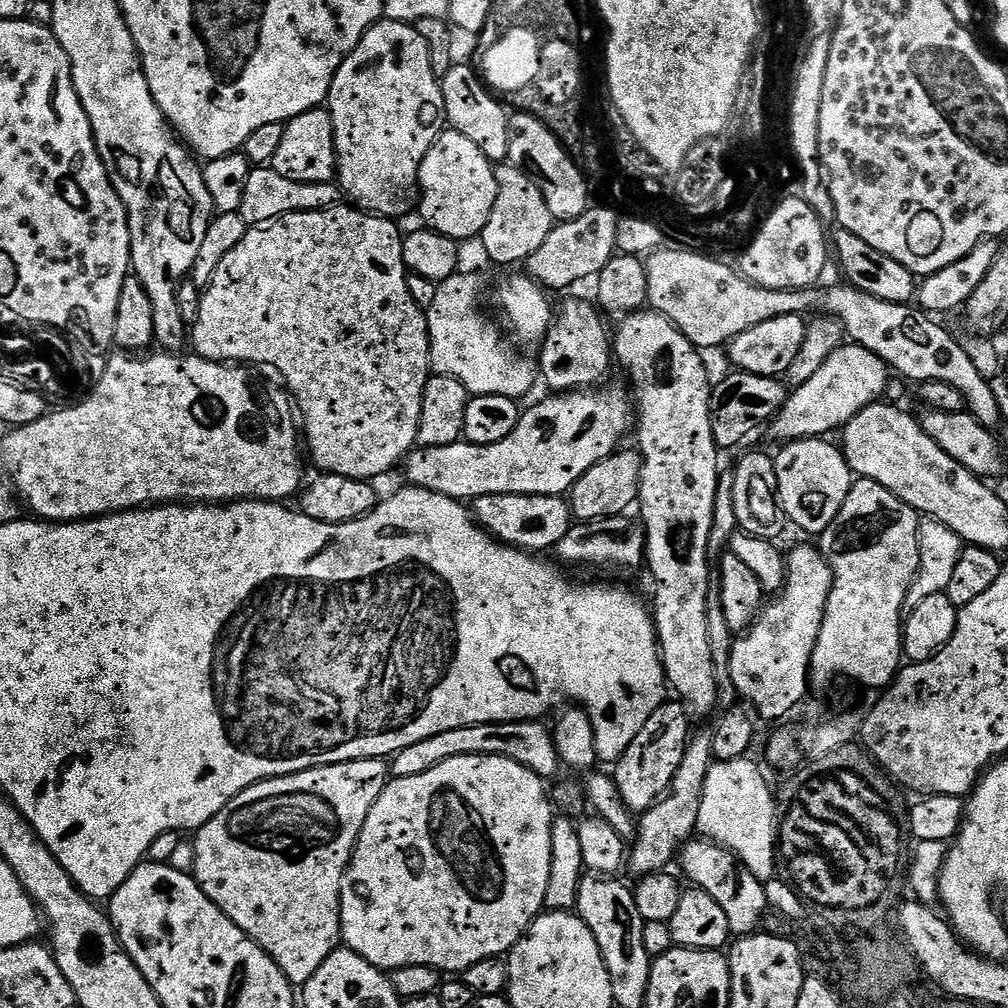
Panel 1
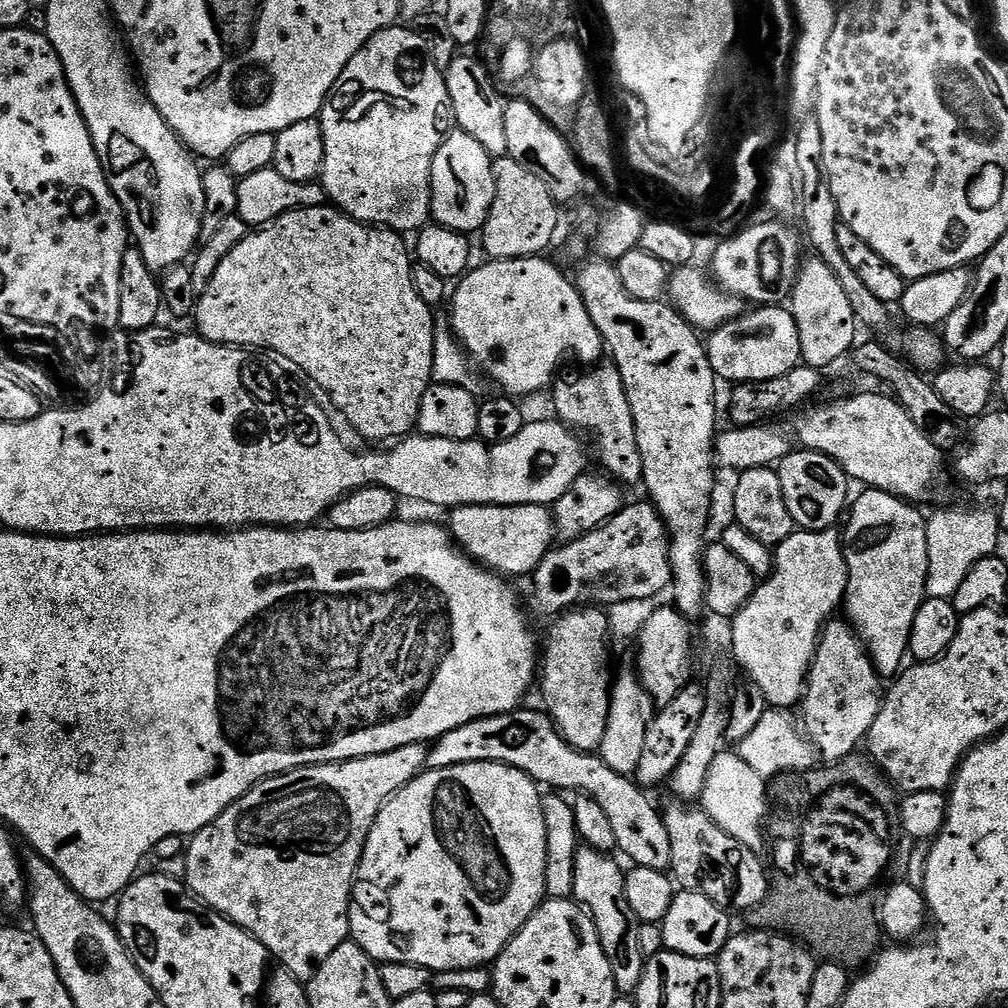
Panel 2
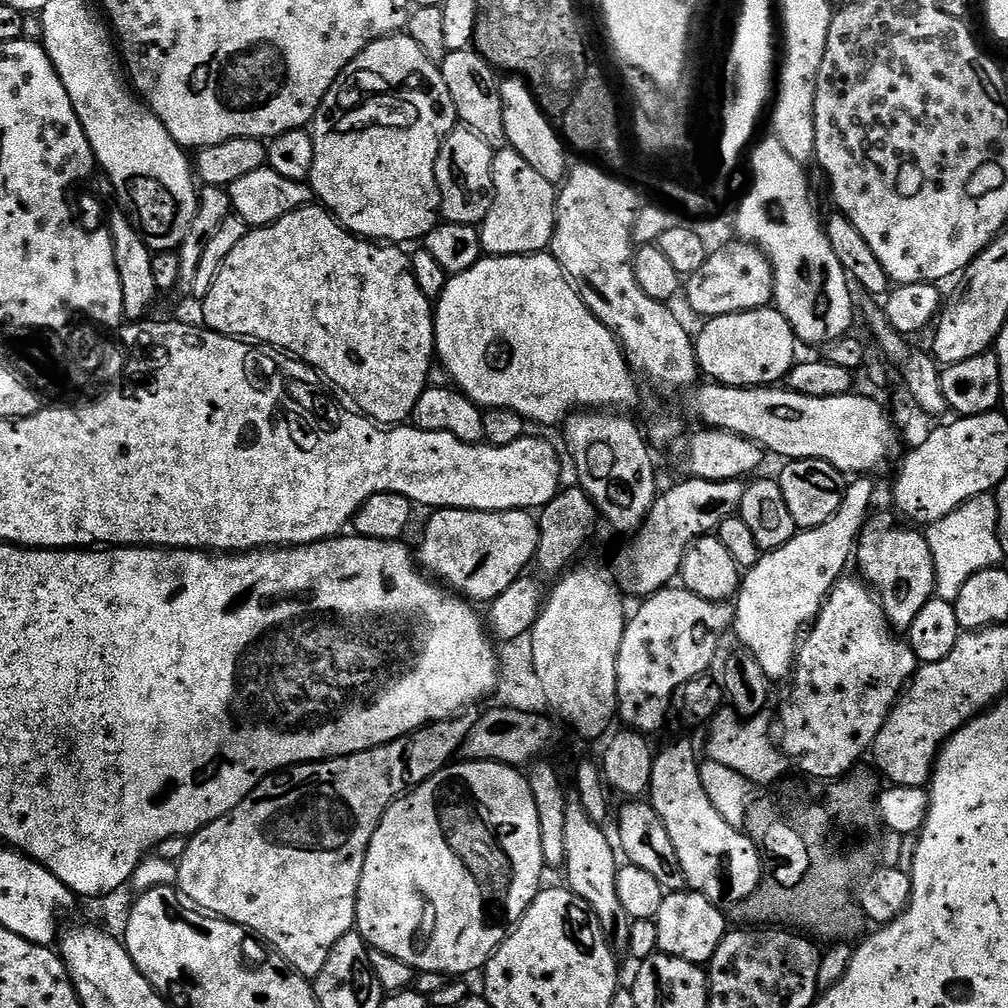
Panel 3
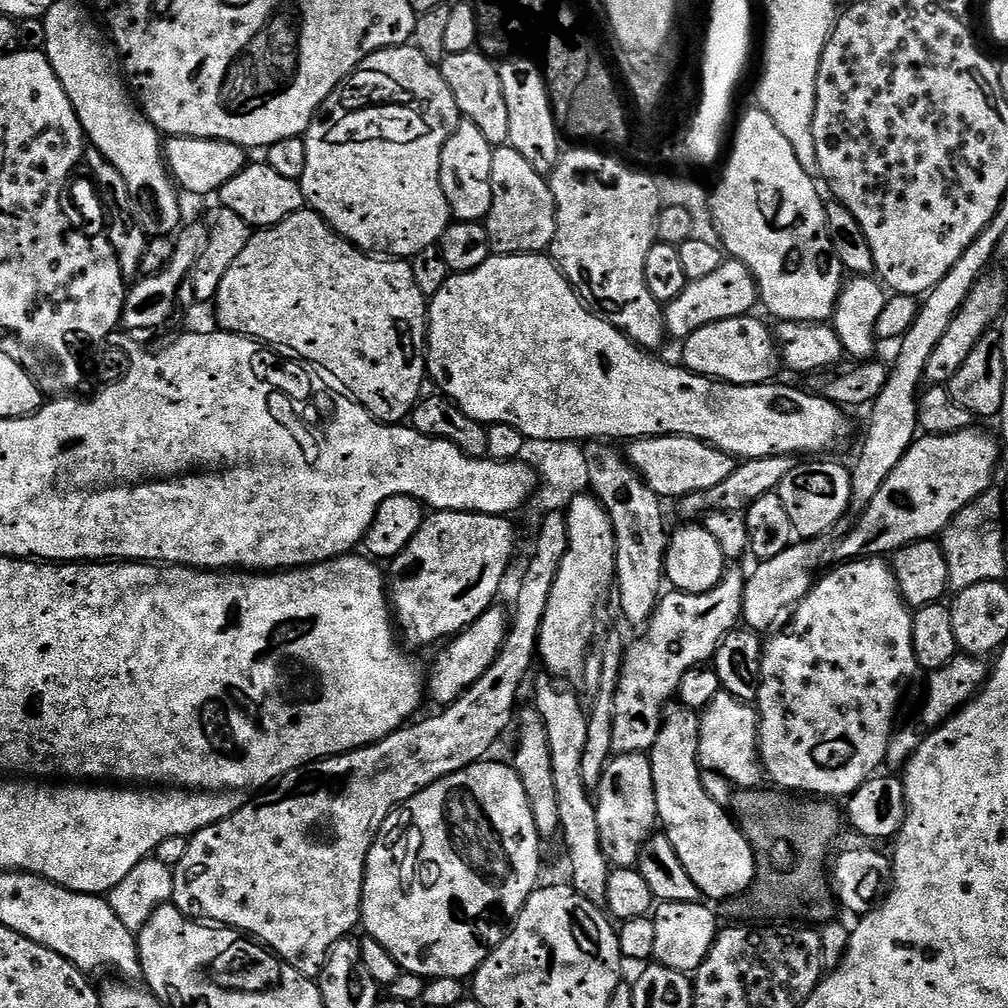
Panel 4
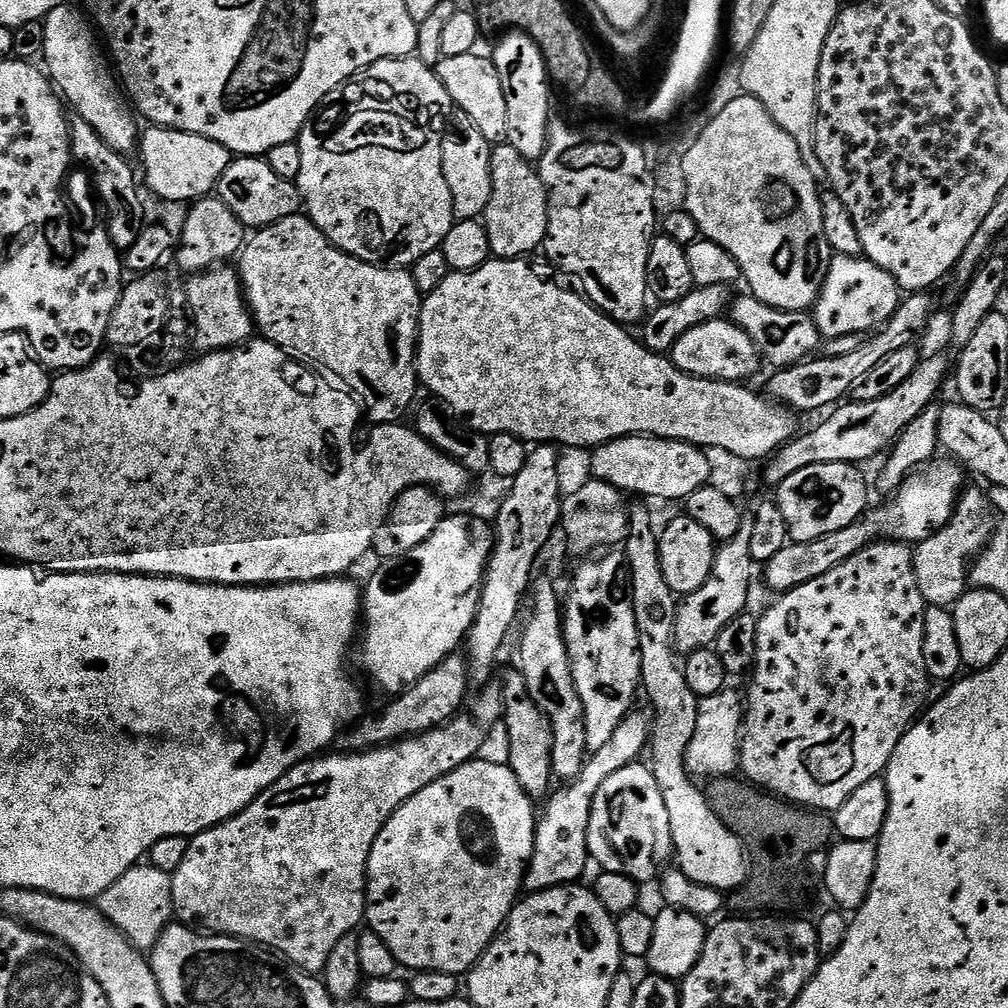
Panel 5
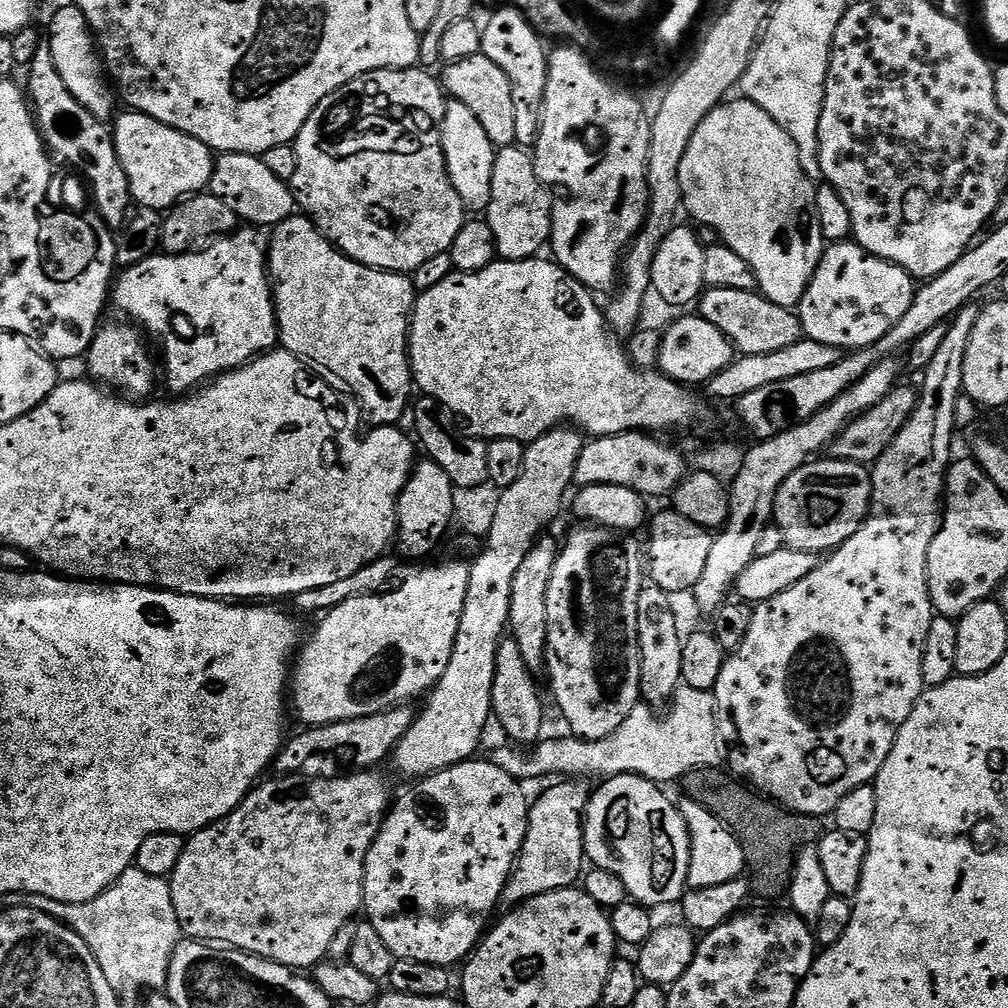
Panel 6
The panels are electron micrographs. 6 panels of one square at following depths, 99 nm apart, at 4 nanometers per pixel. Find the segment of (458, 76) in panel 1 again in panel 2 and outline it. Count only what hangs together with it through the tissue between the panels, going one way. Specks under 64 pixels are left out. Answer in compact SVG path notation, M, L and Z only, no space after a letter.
M464 54L456 55L450 62L450 66L444 72L446 90L450 94L452 103L452 119L459 131L470 134L474 142L479 142L482 150L486 150L493 158L508 155L506 146L506 114L504 106L505 97L500 97L496 84L492 81L490 73L484 69L480 60Z

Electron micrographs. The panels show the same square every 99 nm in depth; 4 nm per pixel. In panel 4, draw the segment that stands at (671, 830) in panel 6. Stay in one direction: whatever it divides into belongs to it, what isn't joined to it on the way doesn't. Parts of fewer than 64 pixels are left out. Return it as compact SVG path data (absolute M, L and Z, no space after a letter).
M642 752L626 754L625 756L613 755L609 759L608 765L604 767L599 788L595 789L594 803L598 814L598 834L609 865L618 868L630 868L639 865L642 846L647 842L648 837L653 835L658 824L651 759Z

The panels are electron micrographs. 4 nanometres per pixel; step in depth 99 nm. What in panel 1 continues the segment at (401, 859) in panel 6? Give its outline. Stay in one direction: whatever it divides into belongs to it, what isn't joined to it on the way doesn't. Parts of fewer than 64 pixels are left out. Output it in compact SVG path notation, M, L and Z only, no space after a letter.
M459 756L426 770L426 774L389 779L366 818L366 826L362 826L362 834L352 852L352 861L348 864L340 887L340 935L346 947L381 970L395 970L402 966L430 966L441 974L462 974L478 962L495 960L511 952L512 947L528 933L529 926L537 916L545 911L554 804L544 784L545 781L537 772L501 756Z

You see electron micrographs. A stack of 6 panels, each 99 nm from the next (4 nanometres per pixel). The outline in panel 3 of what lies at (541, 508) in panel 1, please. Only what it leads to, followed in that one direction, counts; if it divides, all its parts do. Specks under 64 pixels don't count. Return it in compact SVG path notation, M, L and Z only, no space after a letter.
M437 508L431 513L424 537L420 540L418 564L429 577L461 595L469 602L491 602L509 588L515 580L525 575L527 564L531 565L538 550L538 520L531 511L519 508L507 514L498 512L475 512L465 508Z

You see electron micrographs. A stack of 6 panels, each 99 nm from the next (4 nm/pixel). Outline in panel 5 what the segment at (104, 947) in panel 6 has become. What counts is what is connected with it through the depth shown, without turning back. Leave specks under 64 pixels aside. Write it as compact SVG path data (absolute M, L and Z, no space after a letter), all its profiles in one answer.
M141 862L122 874L122 878L118 878L110 890L102 893L98 898L98 907L103 916L127 933L133 944L144 950L151 949L157 936L168 927L174 916L171 875L153 868L151 863Z

